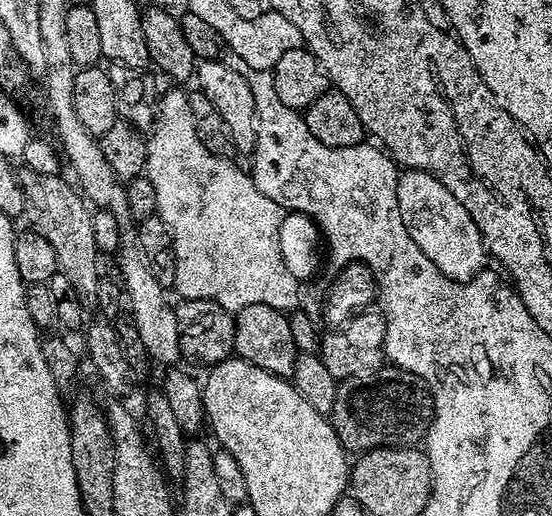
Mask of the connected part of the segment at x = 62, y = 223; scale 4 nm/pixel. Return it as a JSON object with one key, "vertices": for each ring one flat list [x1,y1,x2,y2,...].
{"vertices":[[23,168,17,177,23,193,25,218,31,221,30,229,39,233,53,248,58,264,58,273,69,276,69,284,84,300,97,296,97,284,101,277,101,255,93,232,92,211,80,191,72,187,59,174,42,174]]}

